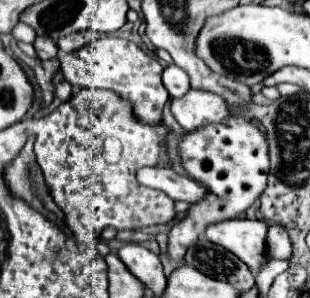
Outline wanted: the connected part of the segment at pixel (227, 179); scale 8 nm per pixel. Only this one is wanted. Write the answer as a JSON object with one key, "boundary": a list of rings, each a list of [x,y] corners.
{"boundary":[[[231,114],[223,124],[209,124],[195,132],[187,132],[181,140],[179,152],[183,168],[193,180],[207,188],[207,196],[203,202],[191,204],[183,222],[173,224],[165,252],[171,262],[183,262],[189,244],[193,244],[209,224],[231,220],[245,212],[265,190],[269,174],[267,138],[253,120],[239,114]]]}

